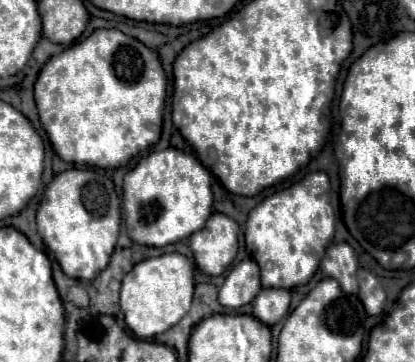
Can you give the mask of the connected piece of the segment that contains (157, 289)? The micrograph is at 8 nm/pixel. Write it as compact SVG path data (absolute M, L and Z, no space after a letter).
M163 254L139 262L125 278L121 286L121 310L125 324L137 338L157 336L175 326L191 306L193 298L193 264L183 254Z

